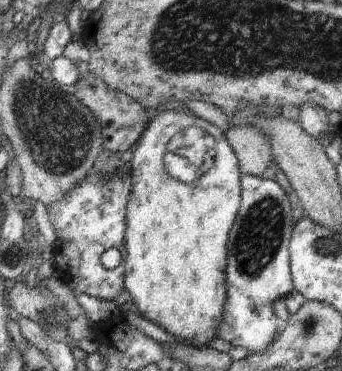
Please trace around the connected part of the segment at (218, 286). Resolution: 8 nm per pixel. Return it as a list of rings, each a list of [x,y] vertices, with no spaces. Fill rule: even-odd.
[[[184,109],[157,114],[154,120],[149,121],[136,144],[131,158],[131,194],[127,198],[124,288],[129,292],[141,316],[151,320],[168,334],[183,340],[186,345],[204,345],[209,348],[209,342],[217,338],[215,330],[225,308],[227,243],[239,212],[241,198],[242,172],[238,160],[224,131]],[[187,127],[199,127],[209,136],[213,136],[216,142],[216,157],[215,166],[209,172],[195,182],[183,184],[167,174],[164,156],[167,143],[177,132]]]

